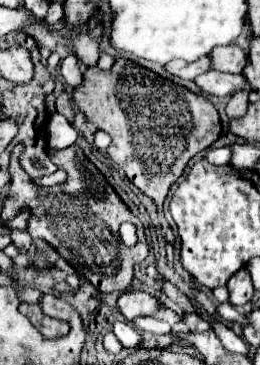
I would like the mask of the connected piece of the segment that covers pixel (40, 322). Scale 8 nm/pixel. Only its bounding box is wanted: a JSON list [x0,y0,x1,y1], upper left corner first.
[19,302,69,338]

